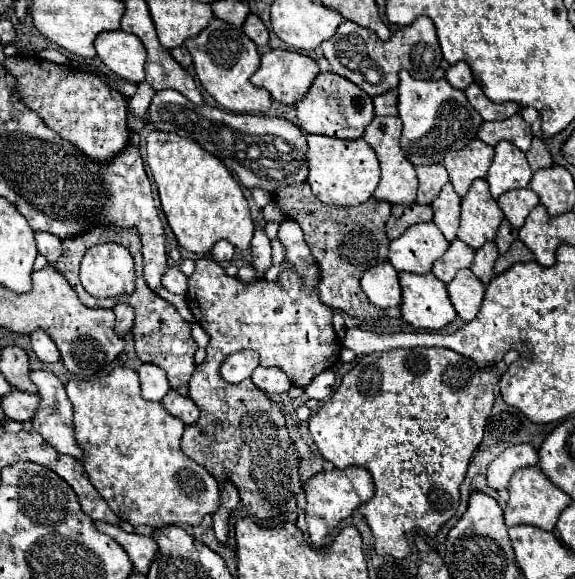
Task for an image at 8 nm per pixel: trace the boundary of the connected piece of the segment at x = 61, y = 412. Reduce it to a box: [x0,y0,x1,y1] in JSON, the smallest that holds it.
[31,371,83,459]

